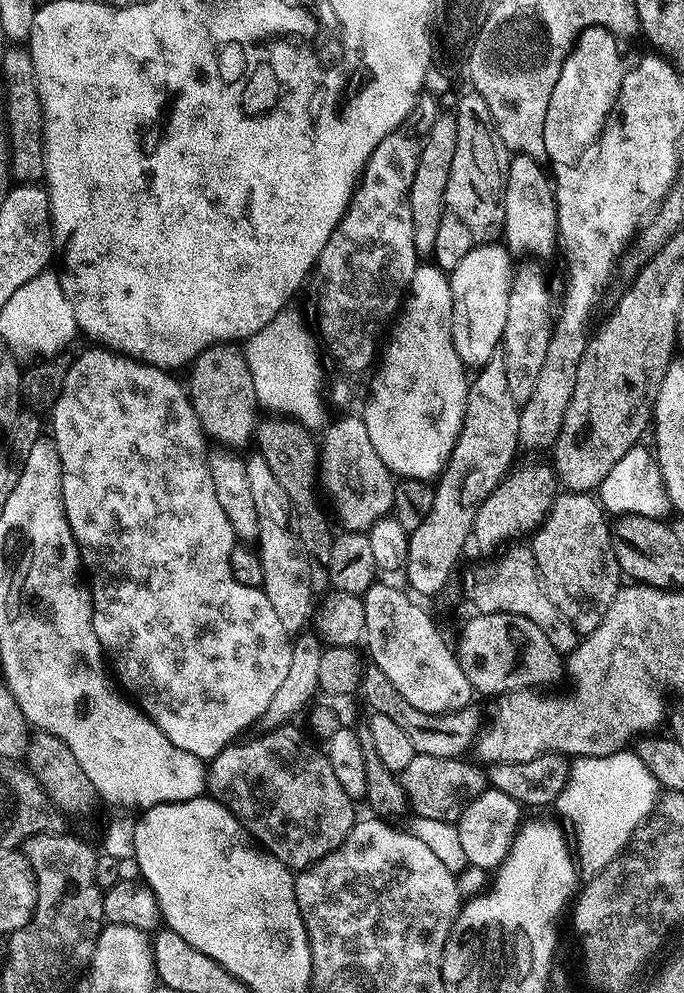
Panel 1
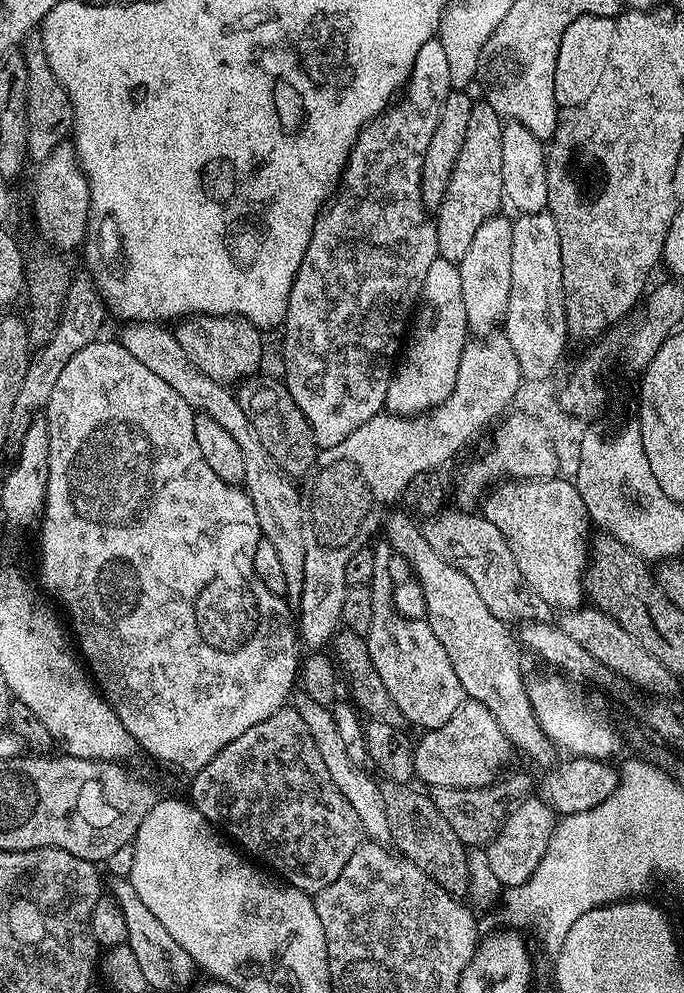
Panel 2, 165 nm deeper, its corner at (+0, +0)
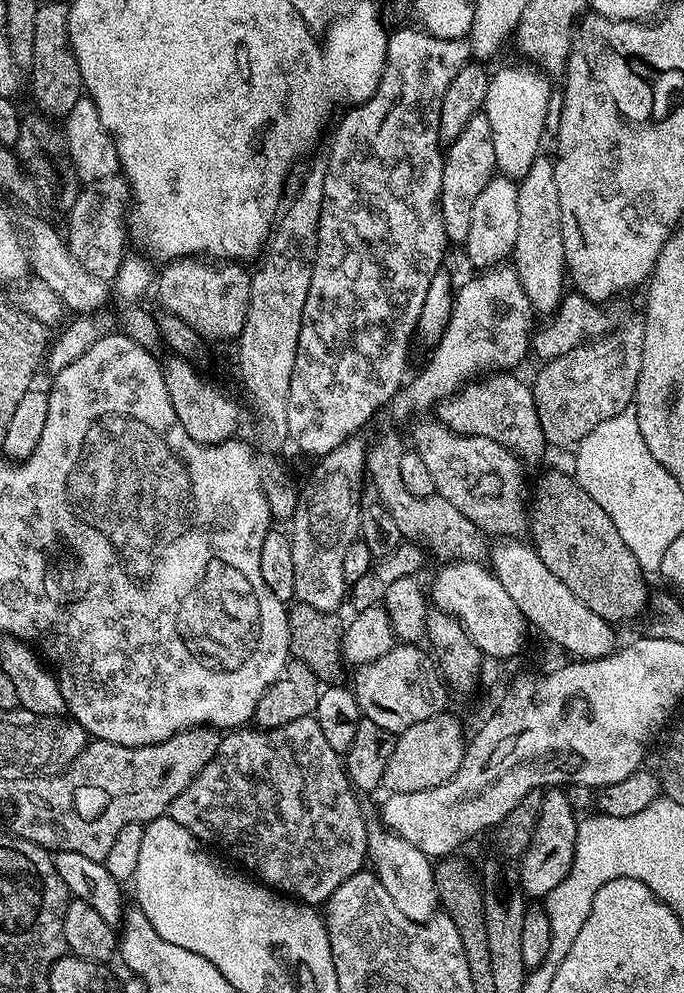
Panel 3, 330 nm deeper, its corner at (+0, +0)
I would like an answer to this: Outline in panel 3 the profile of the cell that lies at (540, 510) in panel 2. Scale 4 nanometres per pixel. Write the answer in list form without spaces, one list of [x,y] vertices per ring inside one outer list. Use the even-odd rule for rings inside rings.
[[[439,422],[418,425],[412,432],[411,447],[420,455],[434,478],[436,495],[450,502],[454,510],[462,510],[462,514],[466,514],[466,518],[470,518],[470,522],[474,522],[481,532],[492,538],[520,538],[529,531],[530,512],[526,500],[524,504],[524,476],[520,473],[522,464],[508,449],[490,438],[459,436]]]

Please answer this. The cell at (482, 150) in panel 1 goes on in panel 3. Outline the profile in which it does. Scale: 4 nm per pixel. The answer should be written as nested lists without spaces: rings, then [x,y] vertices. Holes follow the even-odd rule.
[[[481,110],[478,114],[474,114],[474,118],[470,118],[470,122],[466,122],[462,134],[458,134],[458,138],[451,140],[444,152],[440,209],[442,210],[442,226],[453,245],[463,245],[467,241],[474,201],[478,199],[478,194],[482,194],[482,190],[486,190],[486,186],[496,171],[490,118],[486,118],[486,114]]]

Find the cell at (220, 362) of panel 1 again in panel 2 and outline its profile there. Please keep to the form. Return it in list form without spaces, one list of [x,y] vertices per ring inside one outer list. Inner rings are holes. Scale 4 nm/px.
[[[185,316],[175,325],[175,336],[183,353],[202,375],[222,385],[232,386],[245,377],[257,375],[264,356],[261,329],[241,316]]]

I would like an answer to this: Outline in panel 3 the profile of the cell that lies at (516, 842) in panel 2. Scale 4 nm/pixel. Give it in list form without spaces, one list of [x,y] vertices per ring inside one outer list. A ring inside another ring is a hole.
[[[563,787],[547,789],[544,792],[542,814],[538,818],[538,826],[532,835],[530,846],[518,860],[520,885],[528,898],[543,898],[558,886],[566,874],[570,874],[570,866],[574,862],[574,842],[576,841],[576,825],[578,814],[567,801]]]

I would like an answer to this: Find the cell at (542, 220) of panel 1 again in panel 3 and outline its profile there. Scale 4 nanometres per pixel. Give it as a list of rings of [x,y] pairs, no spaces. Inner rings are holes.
[[[520,64],[491,73],[482,109],[486,118],[490,118],[490,134],[494,138],[494,158],[499,175],[517,182],[541,155],[540,143],[544,140],[544,127],[548,124],[548,103],[552,100],[552,86],[544,77],[547,75],[535,66]]]

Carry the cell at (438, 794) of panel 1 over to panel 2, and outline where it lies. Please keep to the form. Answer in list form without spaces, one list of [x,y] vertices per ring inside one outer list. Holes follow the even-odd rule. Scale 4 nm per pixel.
[[[512,772],[493,788],[488,787],[431,789],[432,801],[438,806],[442,818],[450,822],[454,834],[458,834],[458,838],[466,846],[487,846],[496,837],[509,805],[533,795],[534,776],[532,780],[528,772]]]

